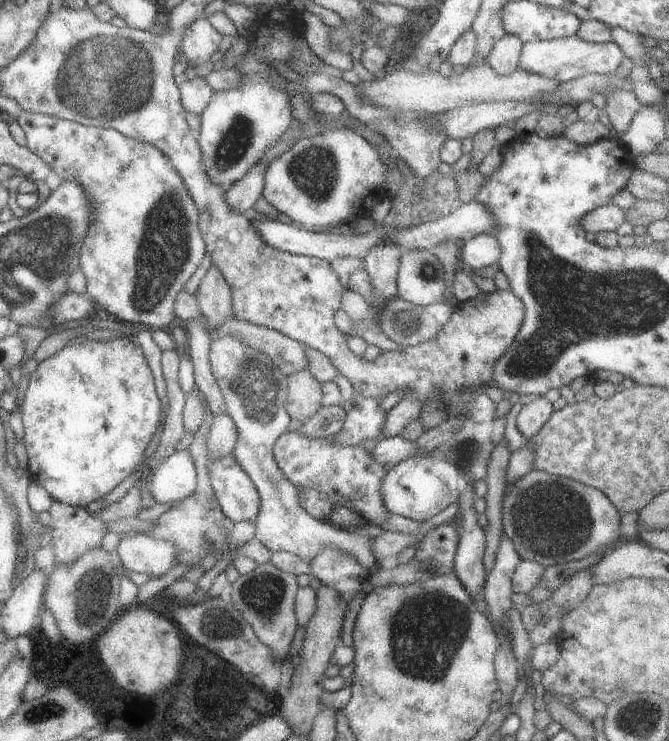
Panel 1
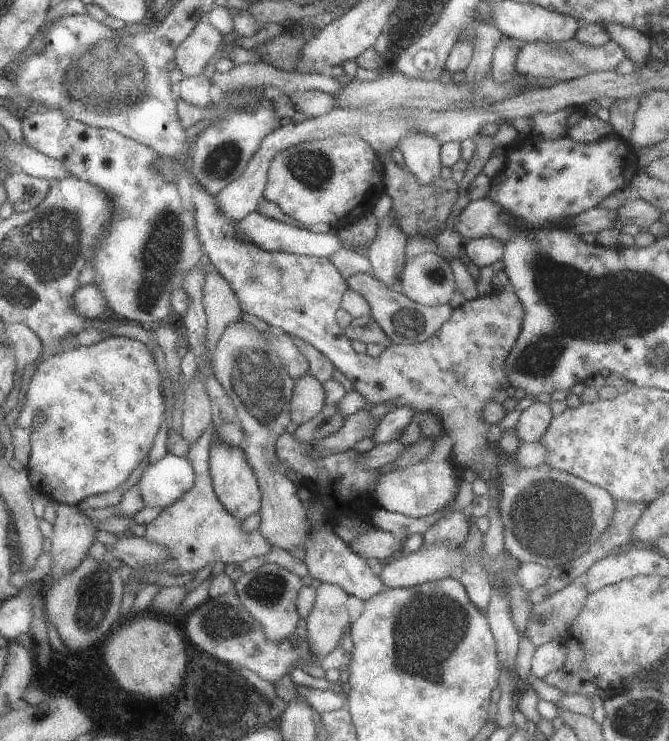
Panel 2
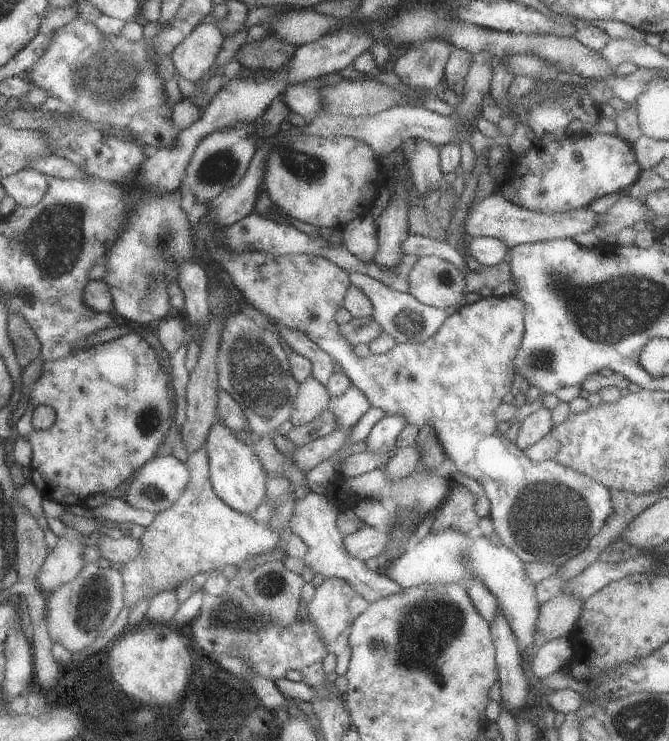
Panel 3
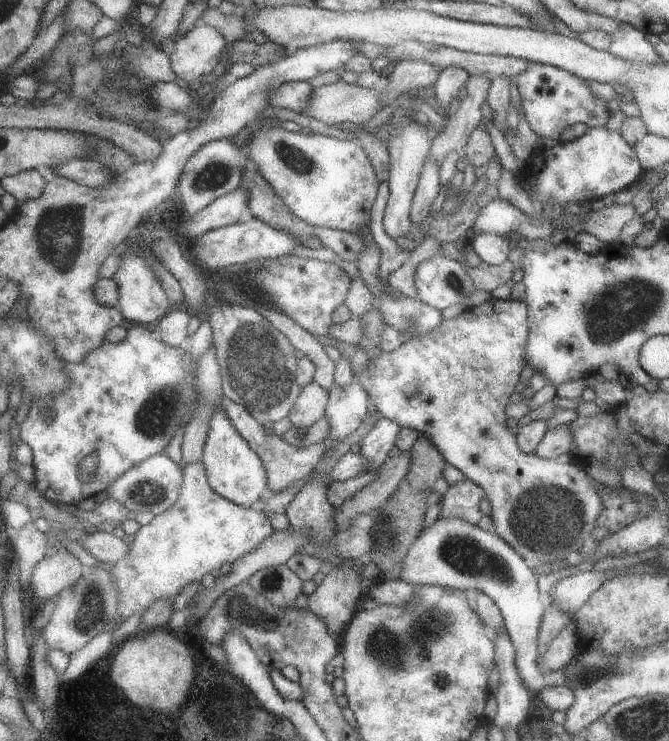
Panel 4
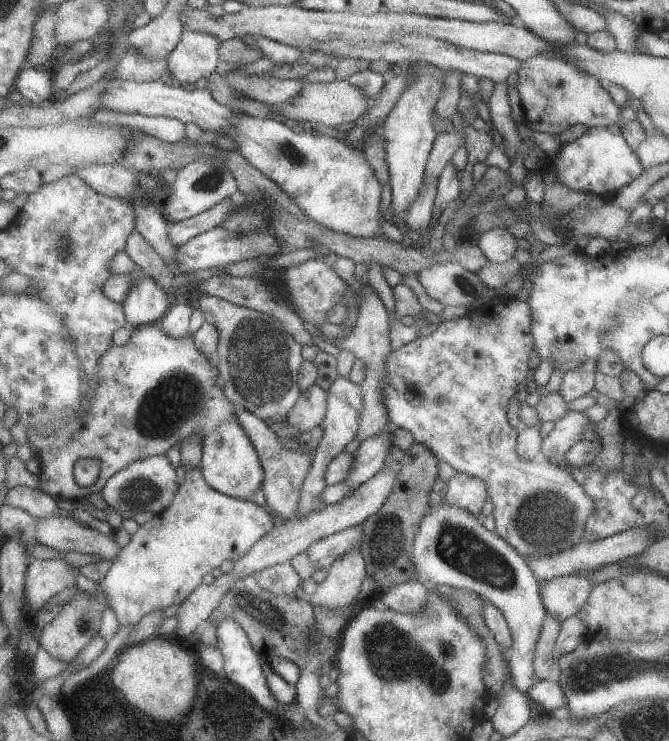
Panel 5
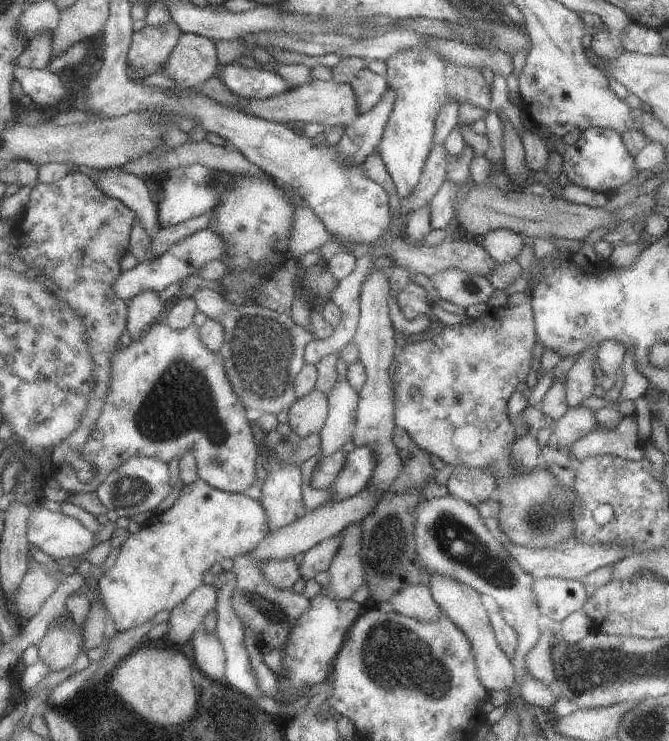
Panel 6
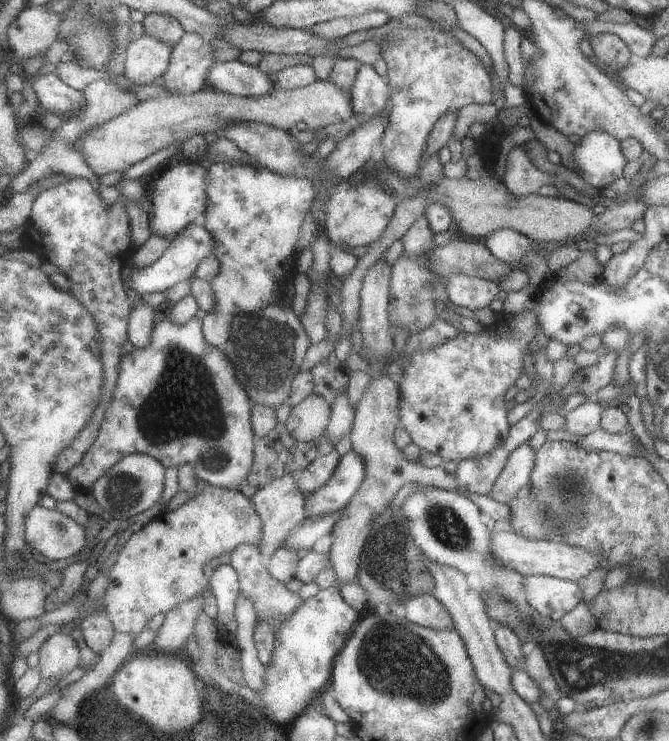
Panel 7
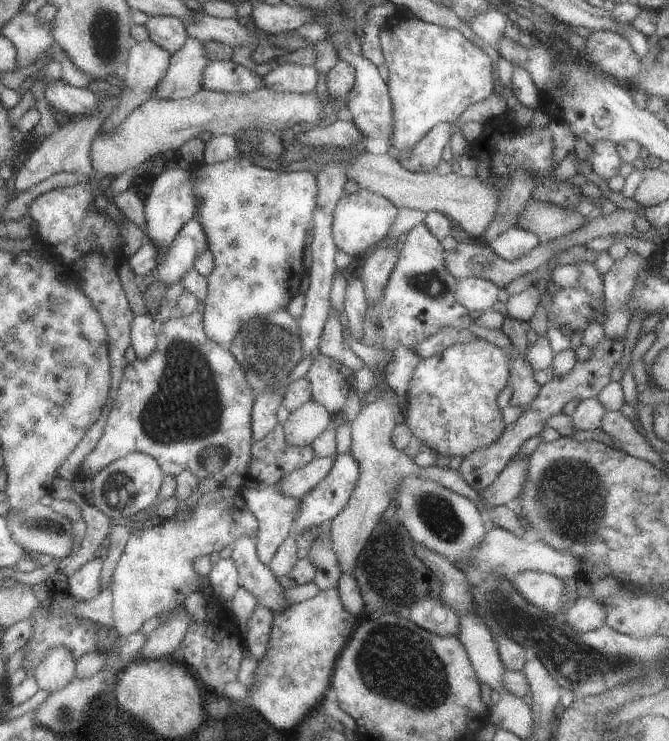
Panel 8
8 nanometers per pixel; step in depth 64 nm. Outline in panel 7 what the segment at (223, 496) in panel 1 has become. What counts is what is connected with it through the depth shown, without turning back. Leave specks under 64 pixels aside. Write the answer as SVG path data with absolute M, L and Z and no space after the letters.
M191 317L188 321L178 325L171 324L167 319L155 323L148 343L143 348L134 348L131 354L125 355L123 353L117 363L117 368L118 377L114 384L111 400L105 409L103 420L100 422L97 436L87 449L87 452L83 455L83 458L81 458L81 462L77 466L70 468L65 476L63 476L70 482L75 491L89 492L93 481L98 479L102 472L108 471L108 468L111 467L112 464L115 464L125 455L131 453L149 455L157 460L164 469L171 467L179 469L182 464L187 463L193 467L197 480L203 480L203 482L207 482L207 484L213 485L214 487L225 487L228 489L240 488L253 462L252 448L255 438L250 425L250 408L252 404L250 403L250 398L242 389L242 386L237 383L234 368L231 366L227 356L224 355L224 352L205 342L202 332L200 331L199 319Z

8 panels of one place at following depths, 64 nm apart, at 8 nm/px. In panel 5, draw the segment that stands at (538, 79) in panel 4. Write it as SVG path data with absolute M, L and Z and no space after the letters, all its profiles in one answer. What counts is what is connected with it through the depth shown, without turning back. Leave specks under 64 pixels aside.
M543 53L530 56L520 61L517 71L517 81L515 83L520 105L523 111L525 127L531 132L547 132L547 134L559 135L569 126L581 124L587 129L589 127L619 127L622 122L620 117L623 106L615 105L607 93L601 87L600 80L578 69L573 63L556 57L555 55L544 55Z

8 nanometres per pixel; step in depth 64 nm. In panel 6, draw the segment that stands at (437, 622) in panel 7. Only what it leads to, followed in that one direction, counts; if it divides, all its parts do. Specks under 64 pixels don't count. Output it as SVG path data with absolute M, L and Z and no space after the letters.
M411 585L399 589L388 602L395 612L426 623L435 623L444 614L425 585Z

